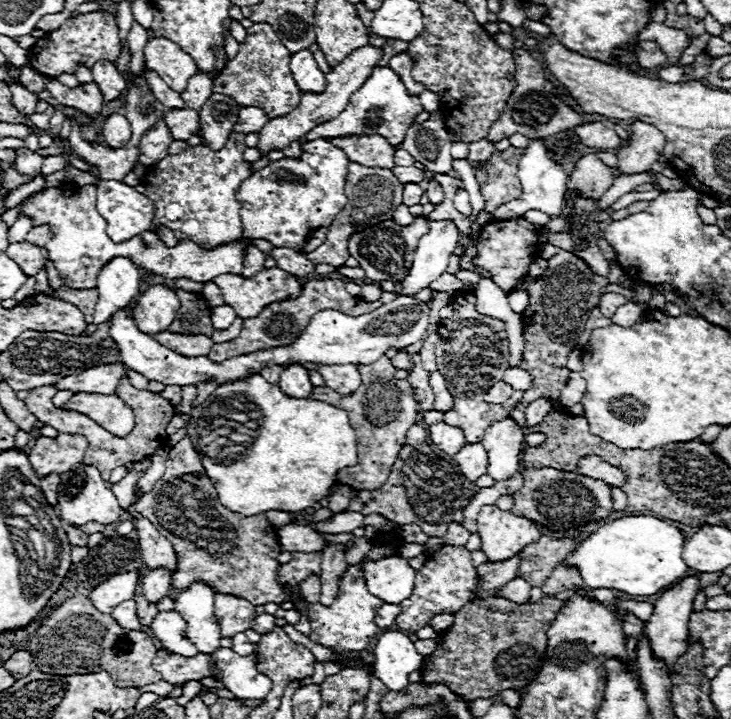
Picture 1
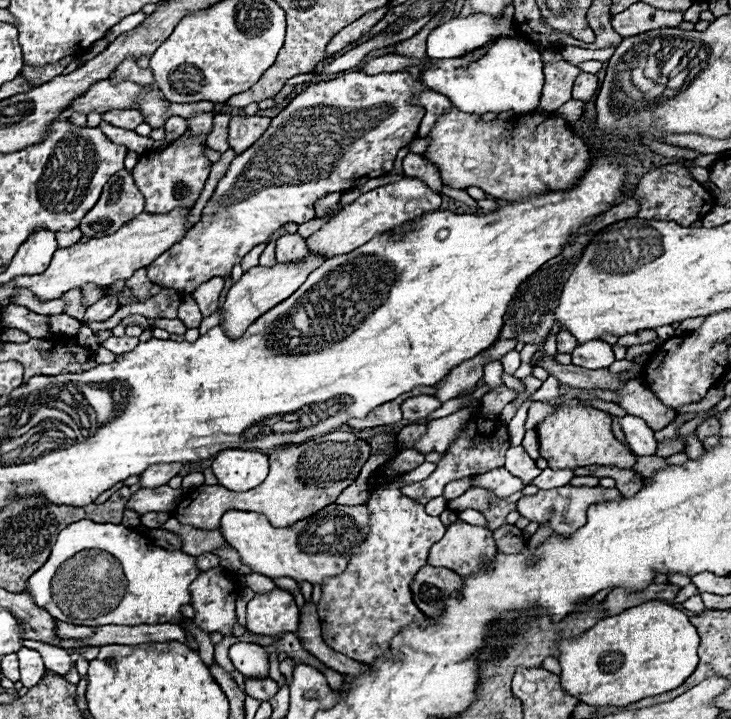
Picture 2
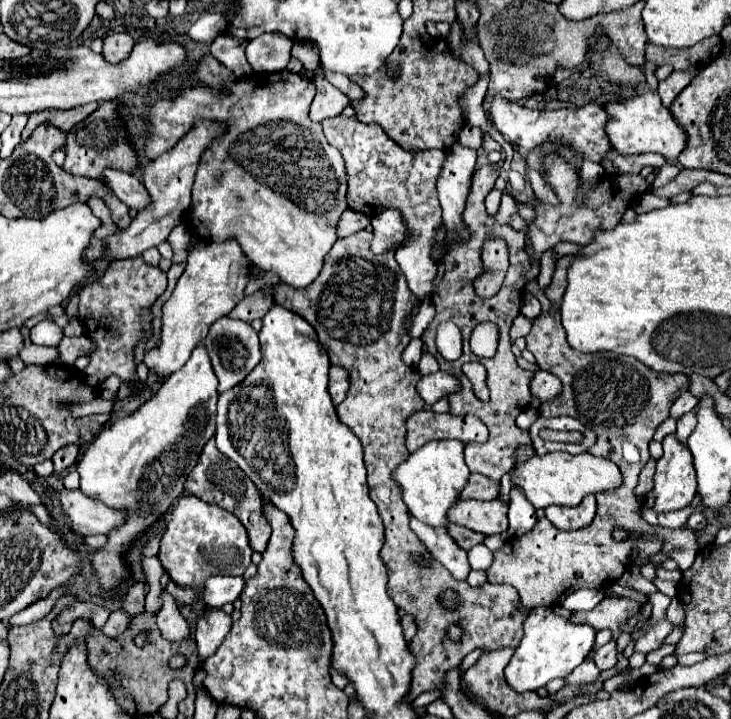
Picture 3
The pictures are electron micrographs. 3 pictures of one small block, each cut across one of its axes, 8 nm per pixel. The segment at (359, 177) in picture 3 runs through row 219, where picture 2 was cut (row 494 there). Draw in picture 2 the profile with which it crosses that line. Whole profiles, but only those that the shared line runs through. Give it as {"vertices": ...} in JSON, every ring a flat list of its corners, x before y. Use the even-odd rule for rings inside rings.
{"vertices":[[478,410,474,414,474,418,468,422,468,426,464,428,464,440,456,440,451,444,445,456,438,462,436,469,432,472,432,478,426,478,422,482,414,482,414,484,404,484,400,486,400,492,420,504,428,504,432,498,442,496,442,490,446,484,460,480,460,478,468,478,468,476,476,476,476,474,484,474,488,470,494,468,502,468,504,466,504,454,508,450,510,442,508,442,508,430,506,426,498,420,488,420,484,418,484,414]]}

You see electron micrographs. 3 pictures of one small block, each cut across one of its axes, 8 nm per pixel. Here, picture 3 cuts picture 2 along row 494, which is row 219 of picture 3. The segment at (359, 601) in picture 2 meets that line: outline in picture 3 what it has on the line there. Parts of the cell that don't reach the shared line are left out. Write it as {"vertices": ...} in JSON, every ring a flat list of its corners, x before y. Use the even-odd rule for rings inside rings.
{"vertices":[[390,208,376,216,372,216,372,252,382,254,394,250,394,244,402,244,406,240,406,224,398,210]]}

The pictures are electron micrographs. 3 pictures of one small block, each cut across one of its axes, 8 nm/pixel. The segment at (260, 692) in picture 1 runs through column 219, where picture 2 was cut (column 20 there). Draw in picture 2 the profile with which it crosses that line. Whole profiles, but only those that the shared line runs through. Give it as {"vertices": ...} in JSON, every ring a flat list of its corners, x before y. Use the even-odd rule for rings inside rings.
{"vertices":[[20,648,20,652,16,652,18,658,20,658,20,682,26,686,26,688,32,688,36,686,42,676,44,676,44,662,40,658,40,654,36,650,30,650,30,648]]}

